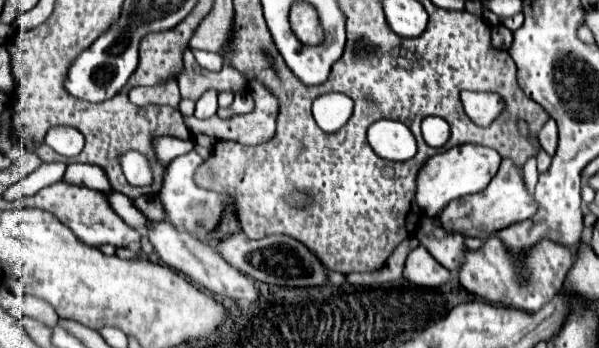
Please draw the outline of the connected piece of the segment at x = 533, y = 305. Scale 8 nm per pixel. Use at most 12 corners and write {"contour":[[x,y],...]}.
{"contour":[[498,237],[464,251],[460,285],[488,303],[536,313],[572,267],[538,245],[526,277]]}

